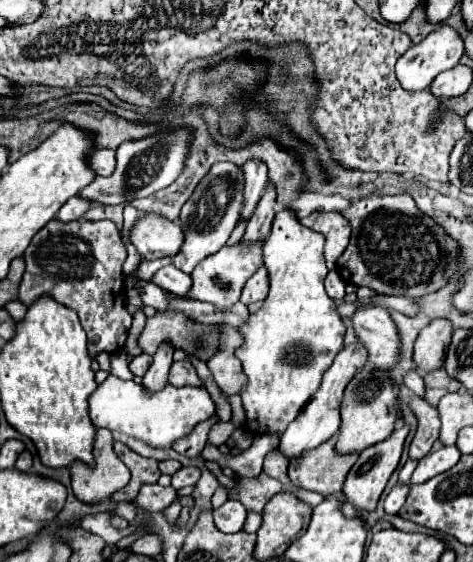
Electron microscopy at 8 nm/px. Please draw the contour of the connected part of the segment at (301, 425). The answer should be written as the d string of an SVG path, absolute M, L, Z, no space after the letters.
M347 345L341 349L341 353L335 357L333 365L323 373L323 379L321 379L321 385L319 385L315 397L305 405L305 409L297 415L297 419L281 435L279 451L289 461L299 459L299 455L319 447L323 441L331 439L337 433L337 429L339 429L339 405L341 405L343 389L347 387L351 377L357 373L357 369L361 369L365 365L365 361L367 361L367 351L361 345Z

